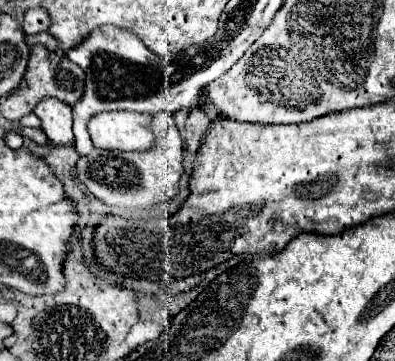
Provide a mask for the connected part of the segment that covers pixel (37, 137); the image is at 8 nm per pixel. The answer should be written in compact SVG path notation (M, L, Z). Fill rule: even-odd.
M21 127L20 133L38 145L44 145L47 142L47 137L40 128Z

